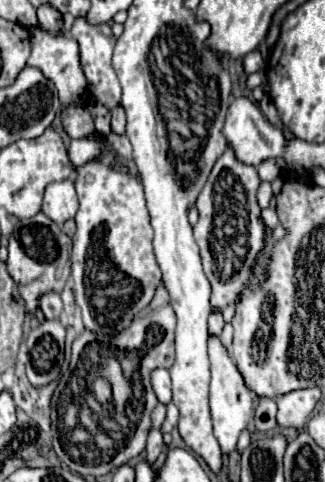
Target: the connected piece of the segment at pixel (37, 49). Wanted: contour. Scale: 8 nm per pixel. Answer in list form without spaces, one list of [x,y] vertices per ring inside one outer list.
[[[40,28],[32,30],[30,40],[32,40],[32,54],[28,58],[28,66],[36,66],[44,76],[48,76],[48,80],[54,82],[62,106],[84,98],[88,83],[81,69],[79,45],[76,44],[76,40],[72,40],[70,36],[50,36]]]

